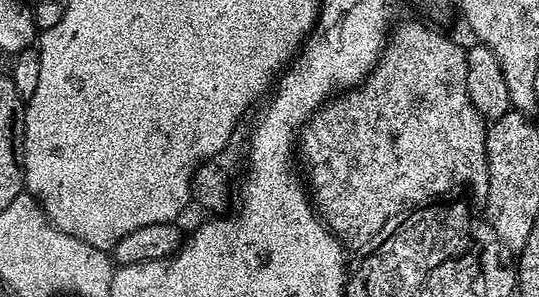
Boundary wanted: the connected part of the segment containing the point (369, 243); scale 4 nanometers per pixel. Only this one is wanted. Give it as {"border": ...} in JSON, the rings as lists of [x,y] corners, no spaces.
{"border":[[[405,21],[398,29],[396,26],[390,32],[385,42],[385,50],[377,60],[376,67],[369,72],[369,76],[360,85],[338,92],[337,96],[329,98],[320,109],[316,109],[309,116],[309,120],[299,130],[299,140],[296,142],[295,149],[299,154],[299,165],[303,170],[303,177],[307,182],[307,189],[311,194],[317,216],[340,239],[346,250],[372,251],[378,249],[416,209],[436,202],[438,199],[448,198],[456,194],[453,193],[456,189],[469,189],[470,195],[477,200],[477,203],[484,203],[487,199],[487,155],[485,154],[487,122],[479,115],[479,111],[475,111],[471,103],[471,95],[467,95],[467,59],[465,58],[467,49],[464,44],[456,45],[451,38],[444,37],[437,29],[432,29],[432,27],[437,27],[429,25],[424,25],[421,21]]]}

